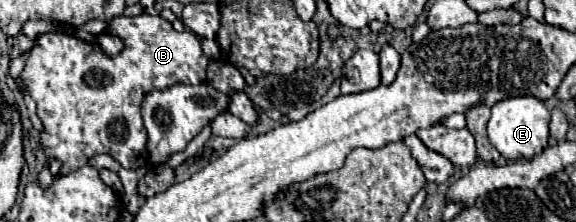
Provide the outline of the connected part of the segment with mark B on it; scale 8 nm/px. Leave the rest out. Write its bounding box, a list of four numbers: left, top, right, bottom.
[23,16,209,174]

